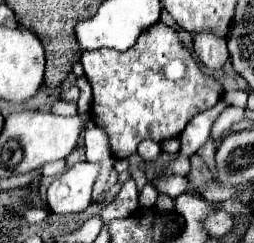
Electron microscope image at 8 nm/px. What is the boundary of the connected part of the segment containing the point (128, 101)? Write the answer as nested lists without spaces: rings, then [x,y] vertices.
[[[156,22],[148,30],[144,30],[138,36],[138,42],[132,48],[128,48],[126,52],[116,52],[110,48],[84,52],[82,66],[84,66],[86,78],[92,86],[92,92],[94,92],[92,122],[98,128],[106,130],[106,134],[110,138],[112,154],[116,158],[128,158],[130,154],[136,152],[136,146],[146,138],[162,144],[164,140],[180,136],[180,132],[186,128],[186,124],[196,114],[212,108],[224,94],[222,84],[216,78],[206,76],[200,70],[200,66],[192,58],[190,50],[180,42],[178,32],[164,22]]]

